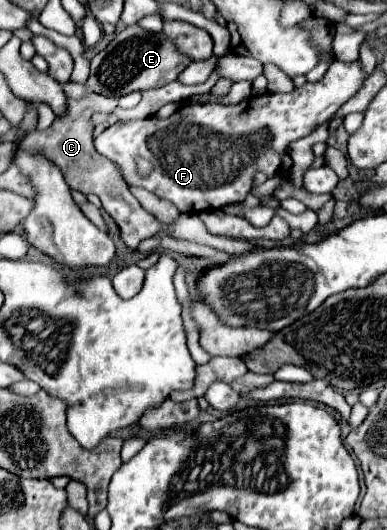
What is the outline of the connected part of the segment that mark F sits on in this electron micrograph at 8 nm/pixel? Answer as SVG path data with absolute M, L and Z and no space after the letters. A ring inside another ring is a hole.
M335 59L319 83L305 83L295 87L293 93L259 95L237 105L183 105L167 119L147 117L127 121L125 125L111 125L95 139L95 149L119 167L129 185L143 187L171 201L181 213L223 209L247 197L255 171L265 171L267 177L273 177L281 169L281 153L285 153L287 145L331 121L363 87L367 77L361 61L343 63ZM137 155L153 163L151 175L137 175Z

